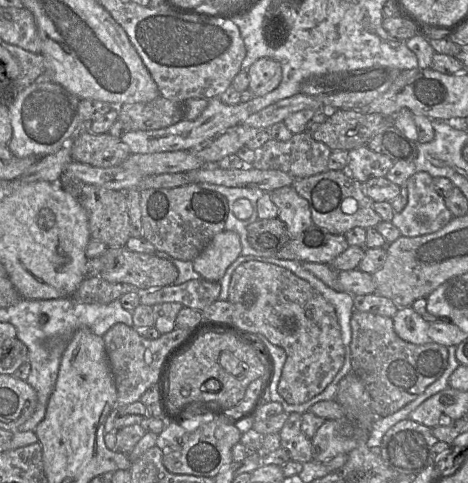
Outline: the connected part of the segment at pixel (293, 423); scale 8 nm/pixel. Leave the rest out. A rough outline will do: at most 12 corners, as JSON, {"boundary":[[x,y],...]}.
{"boundary":[[291,413],[279,432],[293,461],[313,460],[302,414]]}

